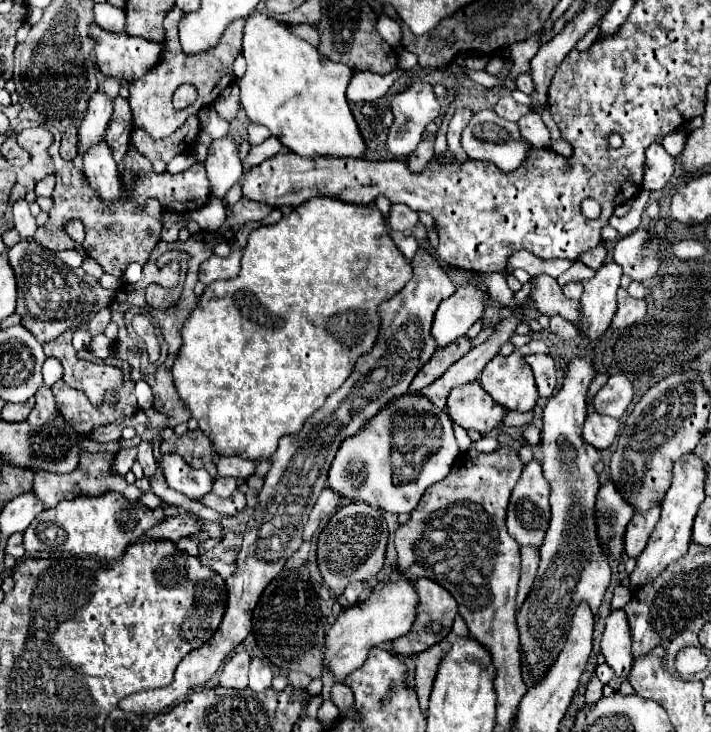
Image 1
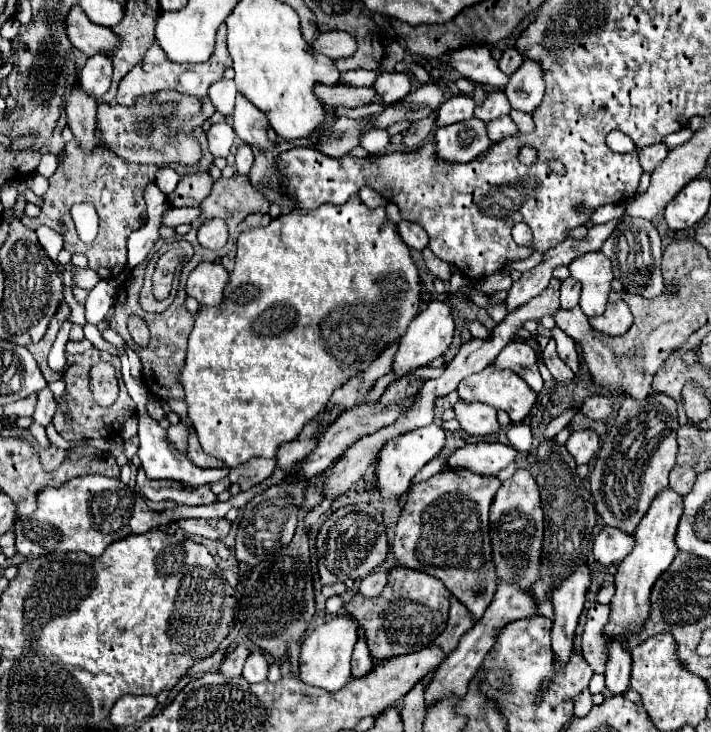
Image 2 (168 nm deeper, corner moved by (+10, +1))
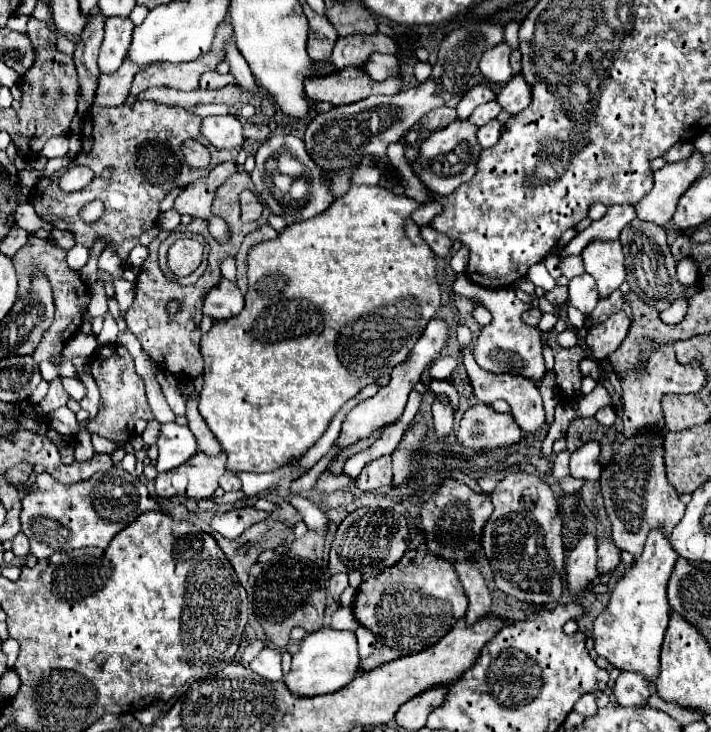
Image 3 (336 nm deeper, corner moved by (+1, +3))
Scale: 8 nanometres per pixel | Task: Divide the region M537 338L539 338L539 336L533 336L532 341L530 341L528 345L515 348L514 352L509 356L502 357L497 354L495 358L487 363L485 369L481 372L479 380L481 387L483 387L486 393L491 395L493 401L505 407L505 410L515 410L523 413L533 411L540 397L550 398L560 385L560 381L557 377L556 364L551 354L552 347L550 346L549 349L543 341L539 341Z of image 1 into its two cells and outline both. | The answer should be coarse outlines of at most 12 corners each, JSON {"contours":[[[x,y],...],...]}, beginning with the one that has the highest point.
{"contours":[[[539,336],[497,354],[480,385],[505,410],[533,411],[540,396],[524,357],[551,354]],[[530,354],[539,396],[550,398],[560,385],[552,354]]]}

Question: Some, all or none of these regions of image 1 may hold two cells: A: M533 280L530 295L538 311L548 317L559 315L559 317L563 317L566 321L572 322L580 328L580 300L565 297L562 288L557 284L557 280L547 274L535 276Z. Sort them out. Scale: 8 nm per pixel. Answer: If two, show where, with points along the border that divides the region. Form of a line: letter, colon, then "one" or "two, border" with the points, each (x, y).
A: one

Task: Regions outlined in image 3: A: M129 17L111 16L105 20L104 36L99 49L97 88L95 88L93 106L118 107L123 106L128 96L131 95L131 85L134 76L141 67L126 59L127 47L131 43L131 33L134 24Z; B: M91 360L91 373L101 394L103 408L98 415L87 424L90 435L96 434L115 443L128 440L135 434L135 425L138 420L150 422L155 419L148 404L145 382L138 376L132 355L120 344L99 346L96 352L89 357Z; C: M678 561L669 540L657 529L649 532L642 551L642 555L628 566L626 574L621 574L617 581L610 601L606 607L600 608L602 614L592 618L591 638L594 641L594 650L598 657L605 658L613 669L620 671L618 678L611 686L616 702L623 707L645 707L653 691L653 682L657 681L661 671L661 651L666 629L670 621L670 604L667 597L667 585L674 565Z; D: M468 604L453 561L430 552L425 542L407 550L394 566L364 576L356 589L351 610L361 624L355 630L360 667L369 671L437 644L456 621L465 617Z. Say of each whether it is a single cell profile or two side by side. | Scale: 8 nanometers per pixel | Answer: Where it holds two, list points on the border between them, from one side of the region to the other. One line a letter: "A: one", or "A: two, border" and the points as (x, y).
A: two, border (125, 58), (113, 72), (100, 73)
B: one
C: two, border (620, 671), (635, 671), (652, 686)
D: two, border (361, 625), (373, 634), (375, 643), (374, 650), (360, 659)

